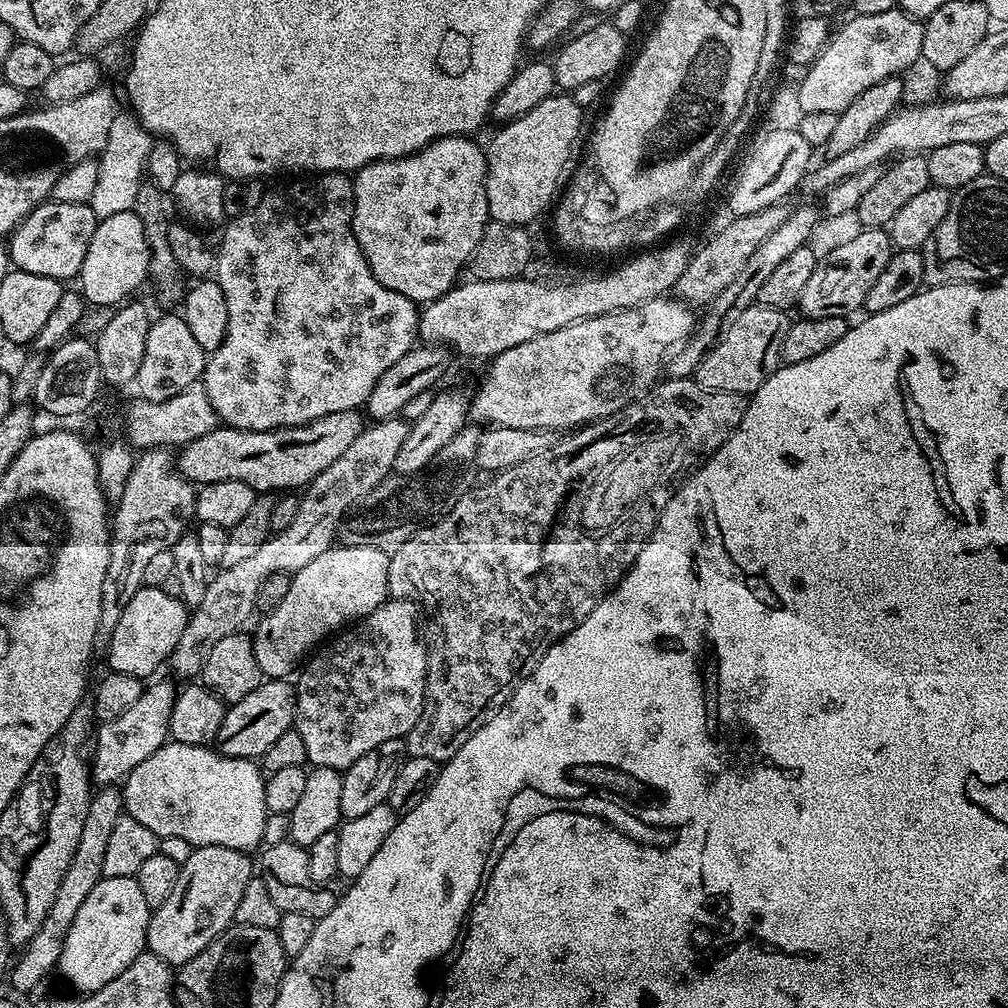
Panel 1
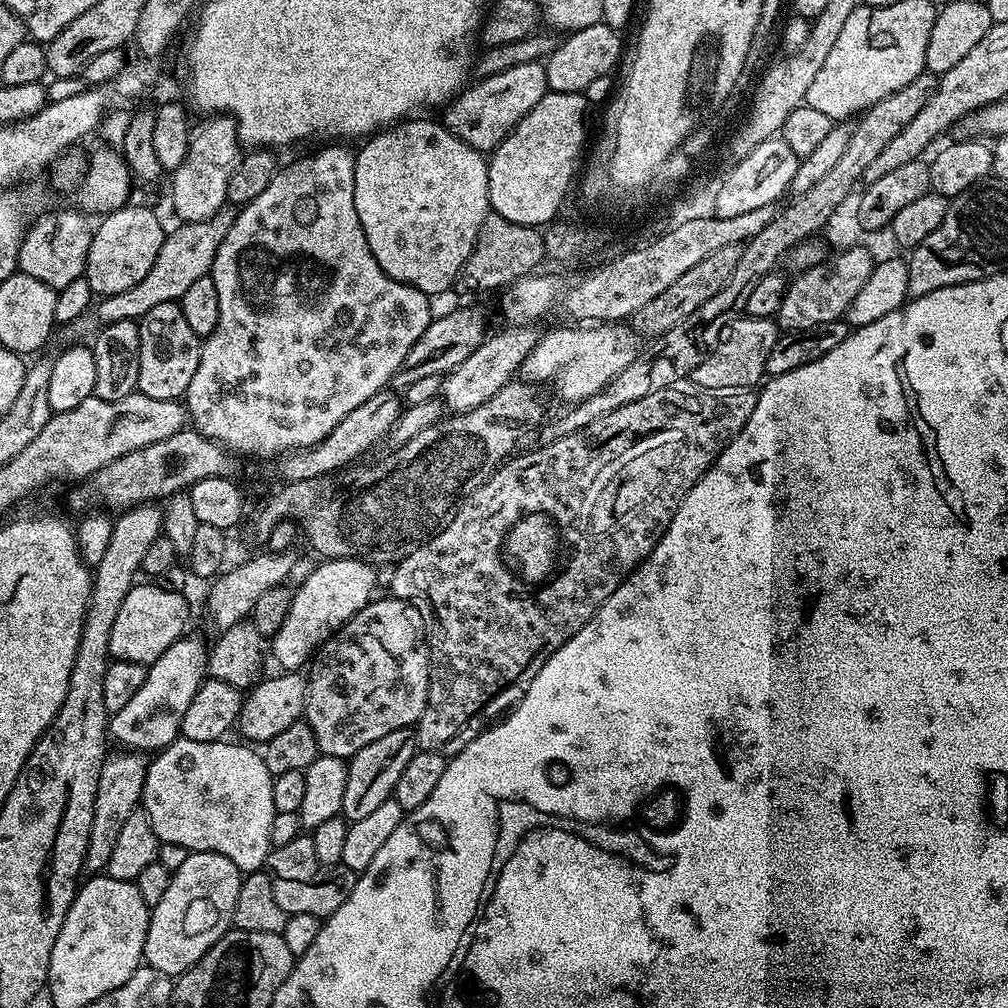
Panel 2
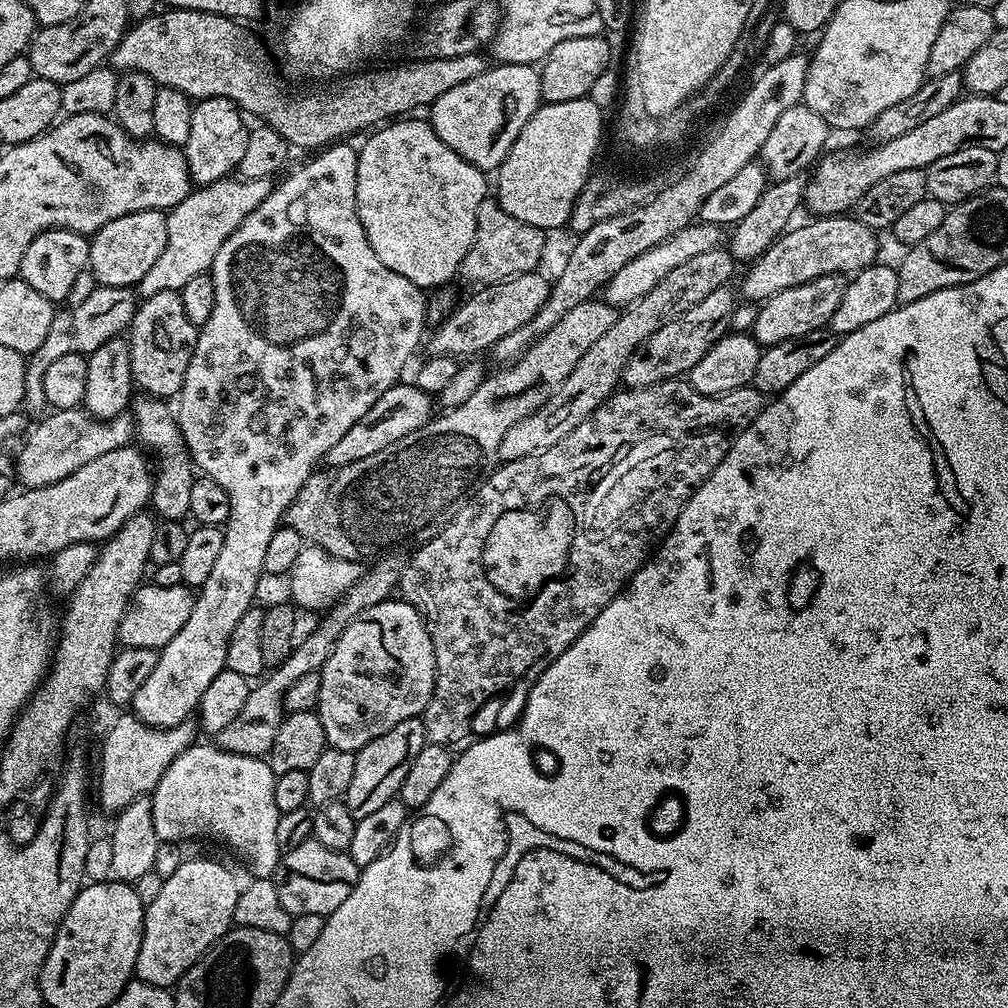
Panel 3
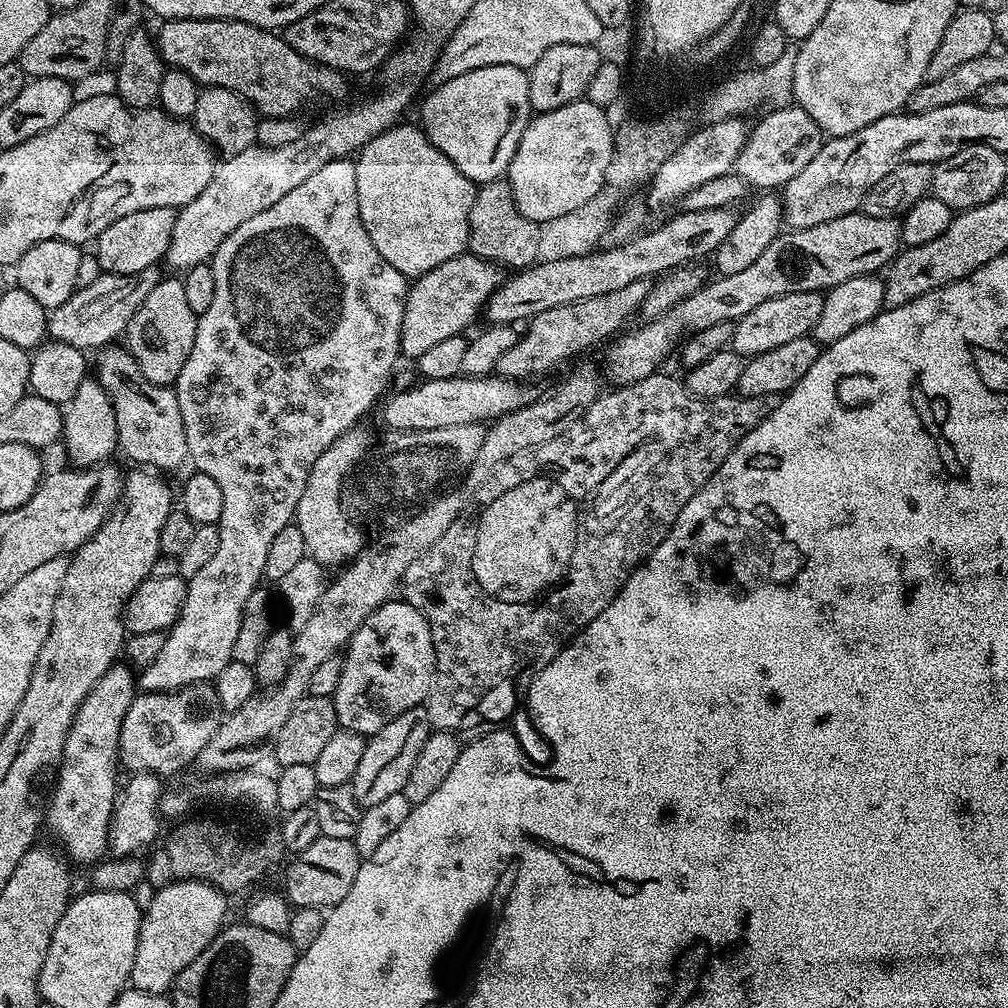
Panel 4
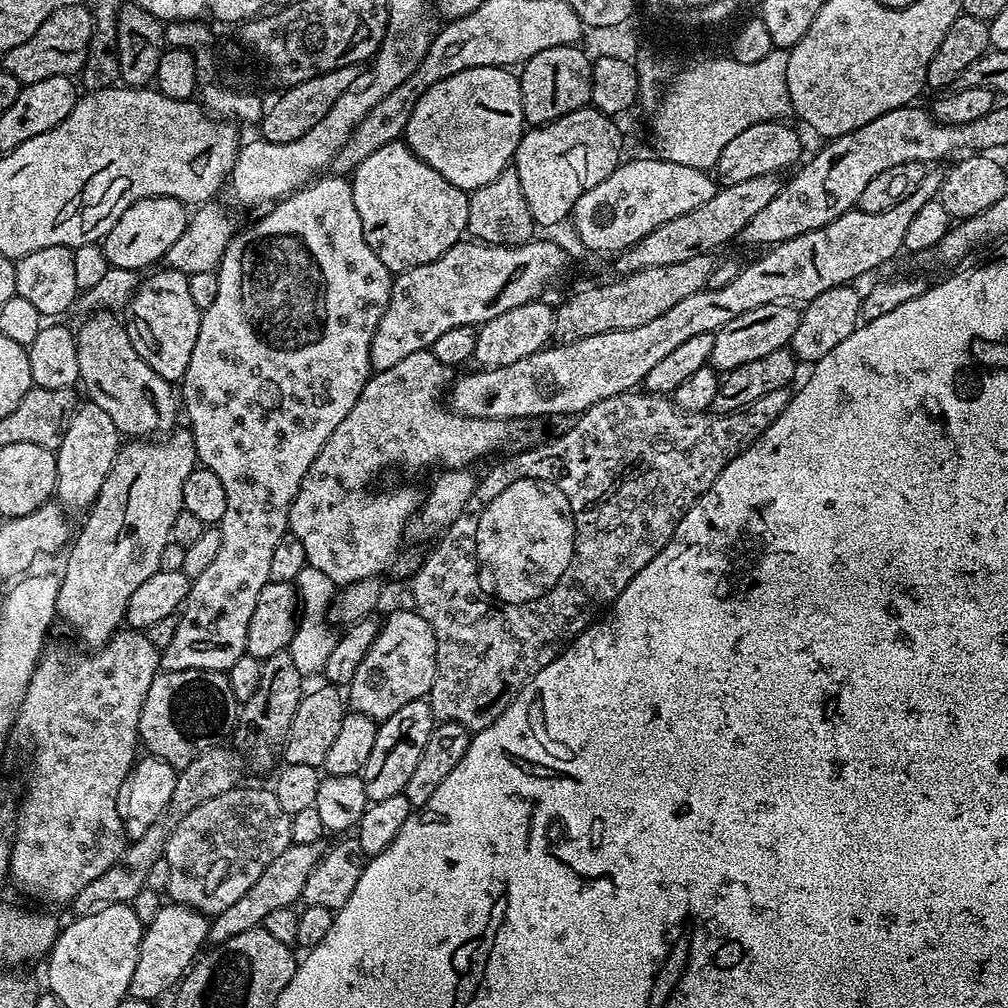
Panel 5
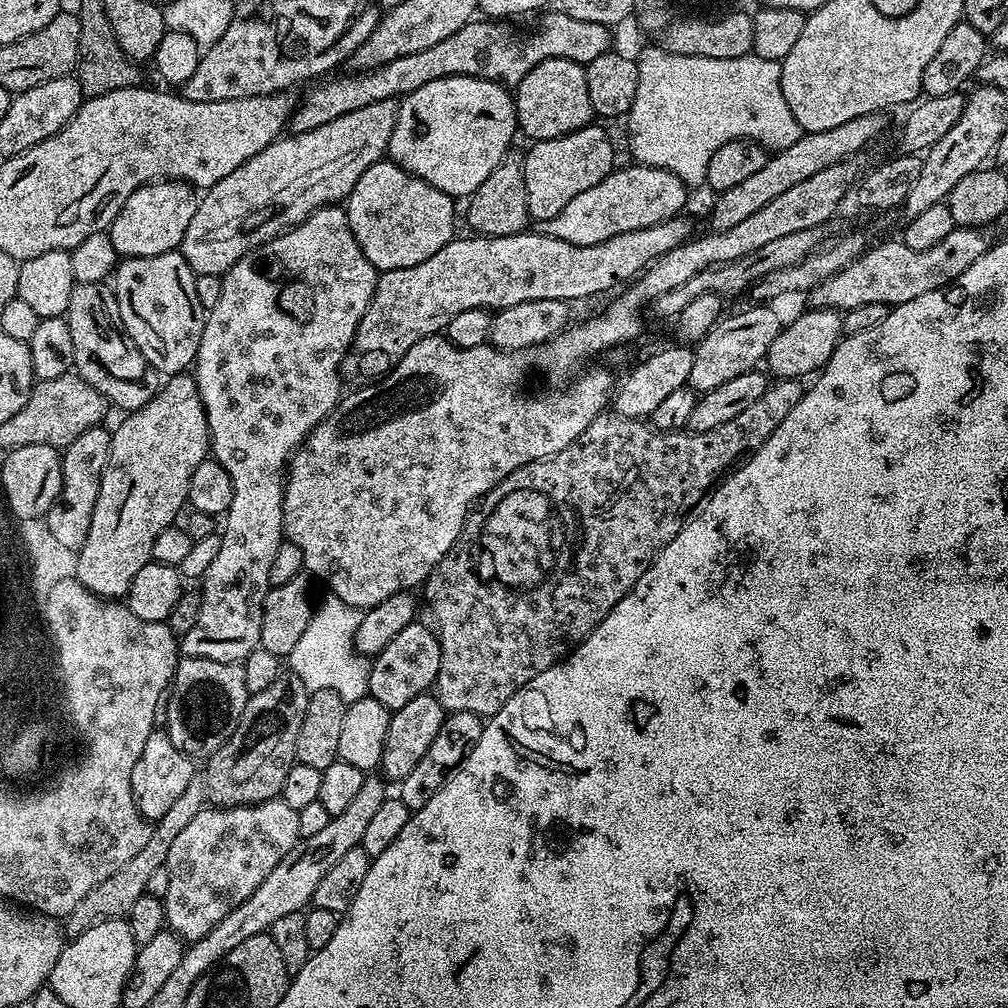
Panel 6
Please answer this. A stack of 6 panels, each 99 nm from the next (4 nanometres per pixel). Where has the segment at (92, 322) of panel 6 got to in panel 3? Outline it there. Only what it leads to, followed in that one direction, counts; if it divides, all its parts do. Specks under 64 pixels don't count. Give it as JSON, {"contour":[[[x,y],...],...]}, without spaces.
{"contour":[[[140,394],[135,397],[134,403],[131,405],[130,415],[134,421],[135,435],[138,437],[138,440],[141,440],[139,443],[143,445],[145,449],[153,448],[153,450],[160,455],[160,468],[158,464],[158,471],[155,473],[154,483],[152,485],[150,508],[153,508],[153,510],[151,509],[151,511],[155,513],[161,521],[183,521],[190,513],[190,486],[194,486],[196,476],[194,475],[194,465],[184,447],[184,438],[180,434],[180,422],[177,413],[173,411],[173,409],[171,412],[164,404],[167,403],[165,403],[163,399],[147,394]]]}

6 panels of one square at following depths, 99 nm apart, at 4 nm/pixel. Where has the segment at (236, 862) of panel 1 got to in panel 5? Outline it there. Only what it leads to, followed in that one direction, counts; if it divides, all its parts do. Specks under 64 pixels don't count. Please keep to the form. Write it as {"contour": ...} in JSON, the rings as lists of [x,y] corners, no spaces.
{"contour":[[[168,902],[161,906],[158,914],[154,914],[154,922],[145,927],[138,966],[134,966],[134,978],[130,978],[128,996],[134,1000],[156,1002],[167,988],[175,989],[183,980],[184,973],[201,955],[208,940],[209,923],[209,917],[203,912],[196,912],[181,904]]]}

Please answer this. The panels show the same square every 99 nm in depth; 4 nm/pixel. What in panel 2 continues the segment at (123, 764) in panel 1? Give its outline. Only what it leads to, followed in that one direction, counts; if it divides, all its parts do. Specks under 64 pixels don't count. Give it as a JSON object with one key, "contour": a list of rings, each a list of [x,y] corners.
{"contour":[[[181,638],[172,643],[152,664],[147,665],[145,684],[139,687],[134,698],[117,712],[111,713],[108,732],[121,749],[141,754],[156,754],[180,736],[182,714],[198,694],[208,671],[209,649],[200,640]]]}

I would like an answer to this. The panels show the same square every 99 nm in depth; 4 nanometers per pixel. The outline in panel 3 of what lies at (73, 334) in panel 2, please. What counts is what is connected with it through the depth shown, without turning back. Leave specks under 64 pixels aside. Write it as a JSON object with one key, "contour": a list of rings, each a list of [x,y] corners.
{"contour":[[[227,178],[199,187],[182,202],[178,202],[178,206],[167,213],[166,250],[162,250],[162,258],[150,266],[146,278],[140,280],[139,295],[153,296],[162,294],[162,290],[179,292],[186,282],[190,282],[190,278],[198,278],[198,274],[208,272],[218,250],[222,250],[222,242],[226,242],[226,238],[238,230],[240,223],[269,196],[273,187],[271,179]]]}

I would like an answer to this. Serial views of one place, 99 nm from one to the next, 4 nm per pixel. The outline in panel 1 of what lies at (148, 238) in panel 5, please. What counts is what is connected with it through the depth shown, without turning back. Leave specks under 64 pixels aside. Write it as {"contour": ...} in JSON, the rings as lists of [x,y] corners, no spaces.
{"contour":[[[135,211],[113,214],[97,223],[94,238],[90,238],[90,246],[86,246],[78,288],[89,305],[119,306],[131,297],[128,296],[131,292],[146,284],[149,266],[150,250],[146,230],[142,230],[142,218],[138,218]]]}

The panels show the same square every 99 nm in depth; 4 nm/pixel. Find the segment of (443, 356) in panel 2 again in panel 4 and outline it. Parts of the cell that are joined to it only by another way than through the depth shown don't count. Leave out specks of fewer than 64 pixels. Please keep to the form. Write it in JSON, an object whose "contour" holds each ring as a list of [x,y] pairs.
{"contour":[[[732,208],[680,211],[654,230],[644,232],[625,244],[609,247],[606,252],[596,250],[586,256],[557,261],[540,260],[530,268],[519,269],[509,275],[500,289],[488,299],[487,323],[492,326],[516,326],[519,320],[531,322],[538,314],[542,314],[542,310],[554,310],[554,306],[566,306],[575,300],[610,294],[610,290],[622,290],[622,286],[630,286],[630,282],[635,280],[651,281],[671,272],[673,268],[700,262],[703,256],[711,257],[716,248],[726,242],[726,234],[730,234],[736,225],[737,213]]]}

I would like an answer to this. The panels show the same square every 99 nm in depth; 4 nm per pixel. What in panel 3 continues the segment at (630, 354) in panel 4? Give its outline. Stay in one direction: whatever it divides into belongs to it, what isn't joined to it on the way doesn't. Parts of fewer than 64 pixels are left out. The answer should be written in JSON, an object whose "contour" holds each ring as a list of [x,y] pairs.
{"contour":[[[855,215],[821,216],[809,221],[809,224],[804,224],[801,228],[793,227],[778,237],[770,250],[766,250],[766,254],[762,254],[749,267],[752,269],[744,278],[744,292],[742,288],[745,301],[763,302],[782,290],[790,290],[790,286],[817,280],[819,276],[855,274],[877,263],[877,233],[857,220]]]}

